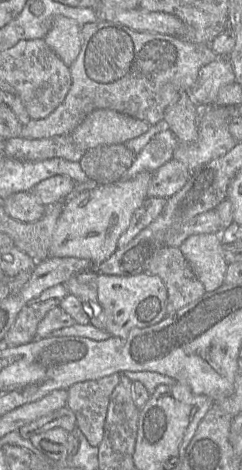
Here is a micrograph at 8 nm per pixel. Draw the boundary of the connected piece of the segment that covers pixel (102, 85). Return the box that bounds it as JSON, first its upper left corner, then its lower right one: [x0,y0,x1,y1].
[19,20,219,139]

